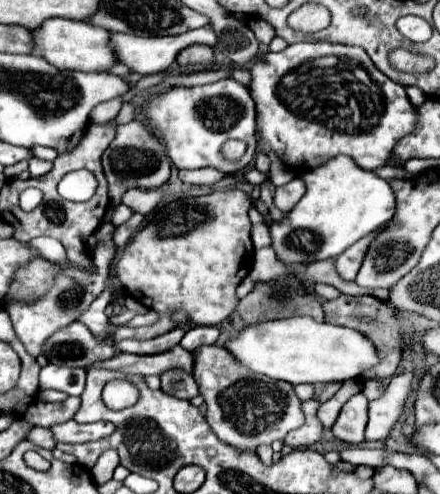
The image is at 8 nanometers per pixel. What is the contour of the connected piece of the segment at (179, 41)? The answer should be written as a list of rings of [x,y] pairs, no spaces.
[[[210,25],[182,33],[182,35],[174,35],[174,37],[140,37],[140,35],[132,35],[132,33],[112,33],[110,37],[110,47],[118,59],[118,63],[126,65],[132,73],[140,73],[140,75],[150,75],[150,73],[160,73],[166,71],[172,61],[176,59],[178,51],[182,51],[188,45],[194,43],[204,43],[214,47],[216,45],[216,33]]]

